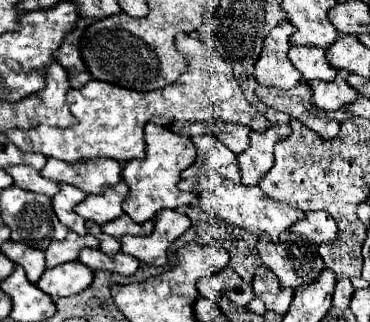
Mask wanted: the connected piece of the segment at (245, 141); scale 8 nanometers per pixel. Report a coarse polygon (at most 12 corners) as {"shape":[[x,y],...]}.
{"shape":[[224,121],[188,123],[182,135],[218,137],[230,151],[250,145],[246,125]]}

